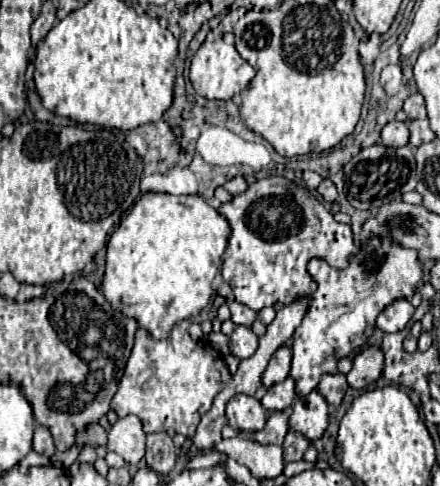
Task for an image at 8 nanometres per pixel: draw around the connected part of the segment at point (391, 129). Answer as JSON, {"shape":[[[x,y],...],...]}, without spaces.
{"shape":[[[390,121],[380,135],[380,143],[384,147],[402,147],[408,143],[408,127],[402,121]]]}

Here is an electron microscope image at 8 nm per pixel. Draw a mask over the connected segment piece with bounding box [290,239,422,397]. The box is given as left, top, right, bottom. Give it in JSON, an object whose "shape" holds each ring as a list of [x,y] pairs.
{"shape":[[[368,239],[366,245],[350,257],[350,265],[344,271],[328,267],[322,259],[312,259],[308,271],[316,279],[318,289],[310,297],[308,313],[292,337],[294,357],[290,377],[296,381],[296,395],[300,397],[316,389],[324,373],[338,373],[338,359],[364,347],[376,325],[376,315],[392,303],[392,299],[400,299],[400,295],[412,299],[422,281],[422,265],[416,251],[388,241],[382,243],[382,239]]]}

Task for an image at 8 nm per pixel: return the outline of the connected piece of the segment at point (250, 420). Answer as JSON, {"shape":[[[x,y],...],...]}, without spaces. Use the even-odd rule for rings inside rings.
{"shape":[[[236,395],[226,405],[226,417],[230,427],[238,431],[260,431],[266,425],[266,409],[256,397]]]}

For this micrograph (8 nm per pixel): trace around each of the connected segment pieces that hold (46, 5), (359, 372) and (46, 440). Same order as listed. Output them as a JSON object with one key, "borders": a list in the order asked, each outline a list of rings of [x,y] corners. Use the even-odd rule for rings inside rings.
{"borders":[[[[44,1],[38,19],[32,23],[32,43],[34,45],[38,45],[38,41],[44,39],[44,35],[52,29],[54,21],[56,21],[56,7],[52,5],[52,1]]],[[[380,345],[366,347],[366,349],[358,351],[352,357],[352,369],[346,375],[348,377],[348,385],[354,387],[354,389],[368,387],[372,381],[382,377],[382,369],[384,369],[382,347]]],[[[36,427],[34,431],[34,439],[32,439],[32,449],[44,457],[52,457],[56,453],[56,447],[54,447],[54,441],[52,441],[52,435],[46,427]]]]}

